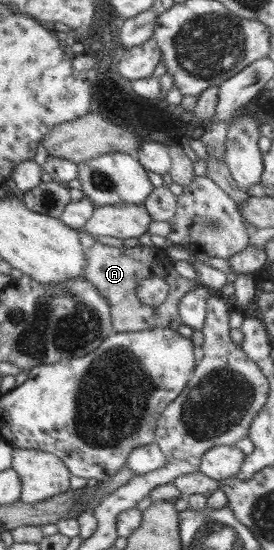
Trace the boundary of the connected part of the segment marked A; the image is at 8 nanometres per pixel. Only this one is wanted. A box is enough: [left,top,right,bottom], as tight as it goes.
[83,241,200,332]

